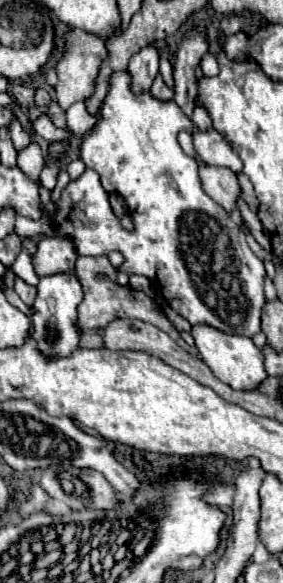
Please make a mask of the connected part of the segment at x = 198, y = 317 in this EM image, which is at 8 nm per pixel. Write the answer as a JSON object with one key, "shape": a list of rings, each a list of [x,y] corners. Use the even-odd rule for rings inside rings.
{"shape":[[[114,71],[108,81],[108,93],[100,109],[100,121],[82,141],[80,159],[86,163],[84,175],[78,181],[70,181],[62,199],[56,203],[56,217],[50,221],[41,204],[42,217],[32,221],[28,217],[16,215],[16,235],[18,237],[36,237],[36,235],[68,235],[72,237],[76,251],[80,255],[108,255],[120,251],[126,257],[126,263],[120,267],[124,273],[146,275],[150,283],[162,291],[162,297],[170,307],[186,317],[190,325],[208,323],[224,333],[252,337],[260,331],[260,313],[266,303],[262,291],[262,261],[248,247],[244,233],[230,219],[230,215],[214,203],[202,189],[198,177],[198,163],[188,157],[178,145],[178,133],[194,133],[194,123],[190,117],[174,103],[160,101],[152,97],[150,91],[132,93],[128,71]],[[106,191],[116,191],[124,197],[130,217],[134,219],[134,231],[122,229],[118,217],[112,213]]]}

